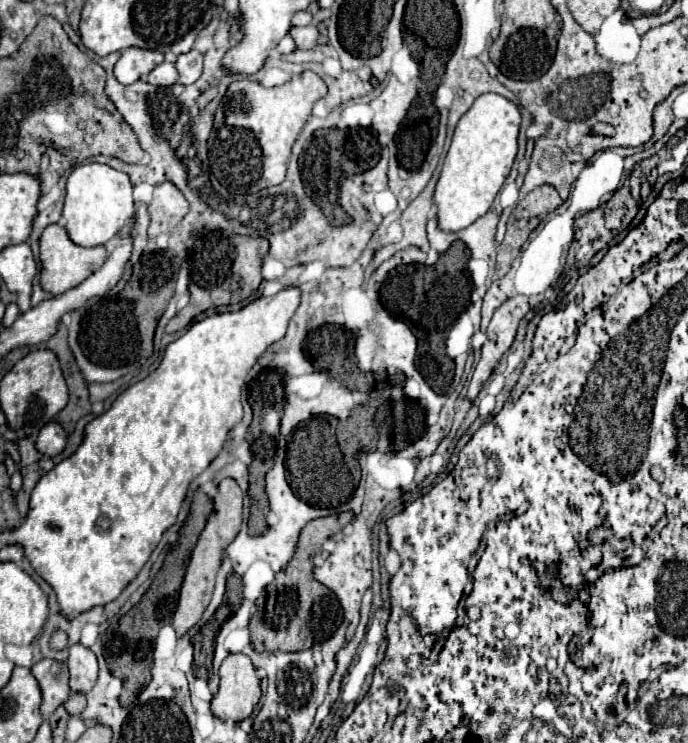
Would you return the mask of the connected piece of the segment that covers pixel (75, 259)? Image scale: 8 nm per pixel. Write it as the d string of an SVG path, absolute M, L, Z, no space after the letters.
M58 223L48 225L40 237L40 263L42 263L40 285L44 291L48 291L52 295L62 295L62 293L74 289L86 277L90 277L96 269L100 269L100 265L104 265L104 261L106 261L106 249L104 247L86 249L86 247L72 243L66 229Z

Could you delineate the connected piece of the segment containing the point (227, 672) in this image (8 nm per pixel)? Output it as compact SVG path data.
M228 655L220 665L220 685L210 709L222 721L242 721L250 717L260 699L260 679L252 661L242 655Z

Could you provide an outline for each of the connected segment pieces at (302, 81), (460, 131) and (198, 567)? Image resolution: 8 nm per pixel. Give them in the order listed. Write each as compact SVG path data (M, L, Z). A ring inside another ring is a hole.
M314 71L294 75L290 81L276 87L262 87L250 79L230 83L216 109L214 129L208 139L212 175L228 191L240 195L282 183L290 149L312 113L314 101L324 95L326 83ZM246 129L250 133L246 133Z
M496 93L480 95L460 117L432 197L438 207L438 227L444 233L466 229L490 209L498 189L504 185L512 169L518 151L518 127L518 107Z
M222 479L218 483L218 495L214 497L214 511L208 517L208 523L204 527L204 531L198 537L198 543L192 551L190 563L186 567L186 577L182 583L182 591L180 591L180 599L178 599L178 607L176 613L172 617L172 627L176 629L178 637L182 637L192 625L198 623L198 619L202 617L204 609L210 603L212 597L212 589L214 589L214 579L222 561L222 553L224 549L232 543L232 539L238 535L240 525L242 525L242 491L238 487L238 483L234 479Z

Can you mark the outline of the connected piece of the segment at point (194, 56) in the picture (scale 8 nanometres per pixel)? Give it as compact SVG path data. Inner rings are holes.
M192 49L184 55L178 55L176 69L178 69L178 75L180 75L180 79L178 79L180 83L184 83L184 85L194 83L202 73L202 53Z

